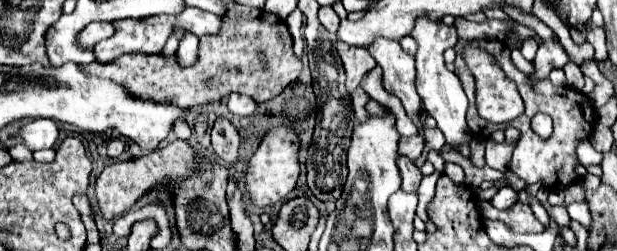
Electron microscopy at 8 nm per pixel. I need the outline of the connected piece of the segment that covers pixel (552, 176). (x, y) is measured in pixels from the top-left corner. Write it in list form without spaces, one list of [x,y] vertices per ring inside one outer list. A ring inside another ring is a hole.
[[[481,40],[481,42],[473,42],[471,46],[479,46],[483,50],[487,50],[495,62],[499,64],[499,68],[507,74],[507,78],[511,78],[517,84],[517,90],[525,102],[525,114],[515,118],[513,122],[509,122],[510,126],[517,128],[521,132],[519,142],[513,150],[513,158],[509,168],[523,178],[527,184],[535,184],[541,182],[541,186],[549,188],[549,190],[563,190],[575,182],[579,182],[579,174],[577,174],[577,166],[579,166],[579,158],[577,158],[577,144],[581,138],[589,138],[593,134],[595,128],[595,108],[591,104],[591,100],[581,94],[575,88],[569,86],[553,86],[549,78],[541,80],[541,82],[527,82],[527,74],[523,74],[521,70],[517,70],[509,58],[509,48],[499,42],[499,40]],[[535,114],[549,114],[553,118],[553,134],[549,140],[539,138],[533,130],[531,130],[531,118]]]

